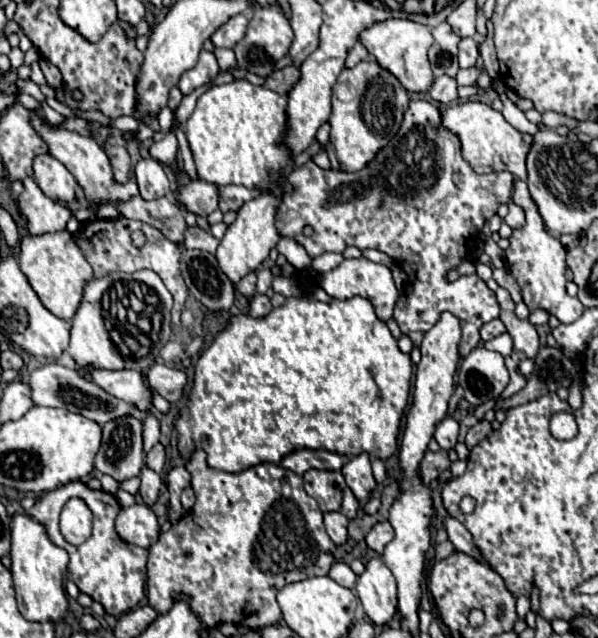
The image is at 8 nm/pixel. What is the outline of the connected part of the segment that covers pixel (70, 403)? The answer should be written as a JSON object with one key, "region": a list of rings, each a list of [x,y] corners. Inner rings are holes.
{"region":[[[49,363],[43,365],[35,371],[29,373],[27,385],[31,387],[31,399],[35,405],[45,405],[45,407],[57,407],[57,409],[67,409],[71,413],[79,413],[91,421],[97,421],[99,425],[113,421],[115,417],[129,415],[129,405],[123,403],[121,399],[109,395],[103,391],[99,385],[95,385],[89,379],[83,379],[75,369],[63,367],[61,363]]]}

